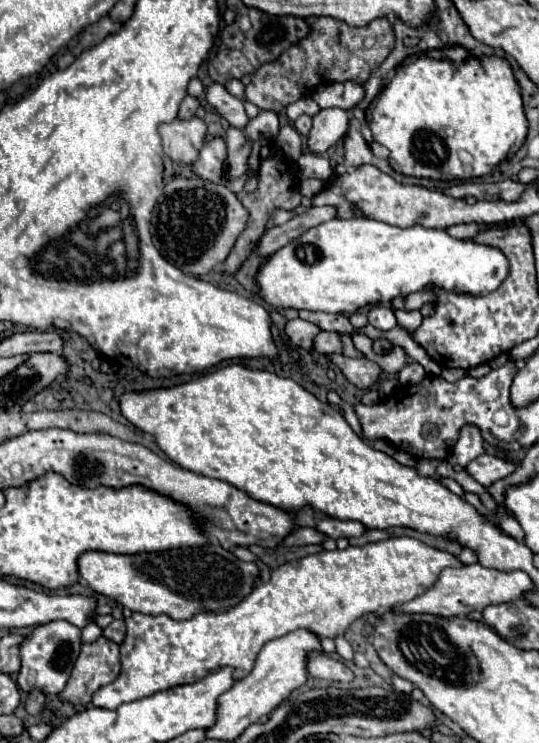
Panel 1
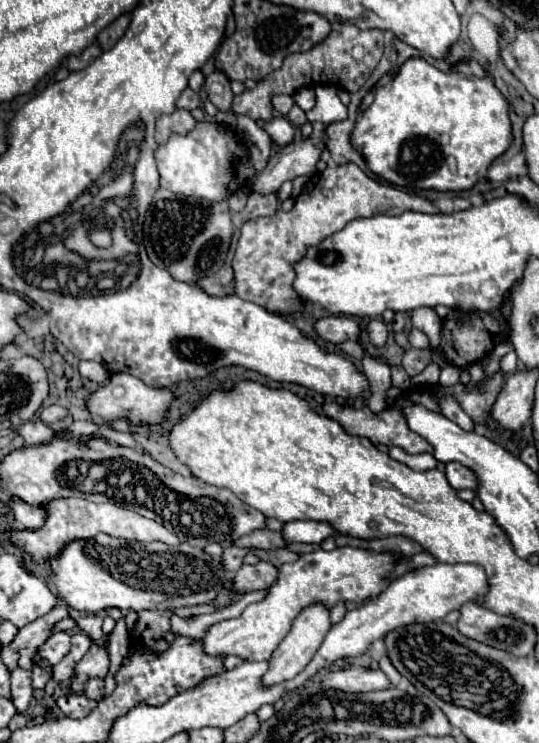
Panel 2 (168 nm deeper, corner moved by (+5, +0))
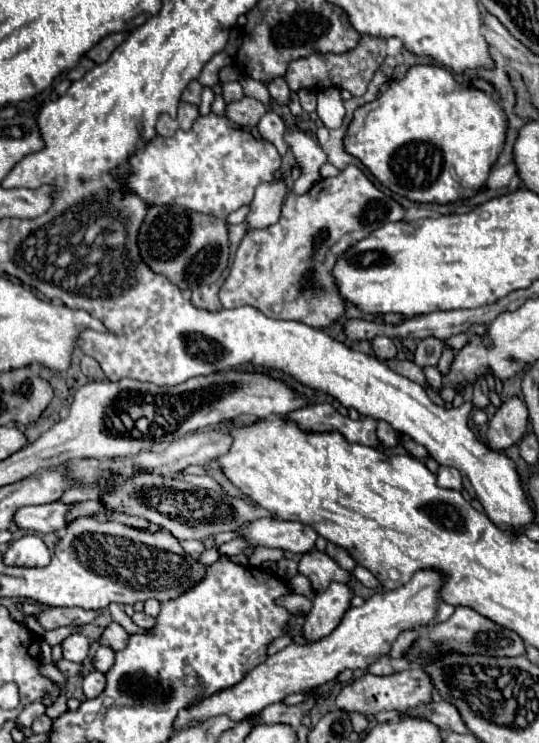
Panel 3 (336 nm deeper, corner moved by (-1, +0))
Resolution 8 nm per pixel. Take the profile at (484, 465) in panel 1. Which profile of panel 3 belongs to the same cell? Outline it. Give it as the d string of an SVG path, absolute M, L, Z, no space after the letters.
M440 467L436 473L436 483L446 489L462 489L462 477L454 467Z

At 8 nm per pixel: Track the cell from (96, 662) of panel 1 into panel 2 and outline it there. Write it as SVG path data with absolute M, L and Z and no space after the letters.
M92 645L90 651L80 659L80 663L74 669L74 677L70 681L72 691L82 693L90 679L94 679L94 677L104 679L108 675L108 667L110 667L108 653L96 645Z

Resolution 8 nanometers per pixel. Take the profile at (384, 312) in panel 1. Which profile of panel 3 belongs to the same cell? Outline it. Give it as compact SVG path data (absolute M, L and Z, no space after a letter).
M376 337L372 339L372 351L374 355L380 359L380 361L388 361L388 359L394 359L396 357L396 345L392 343L392 339L388 337Z

